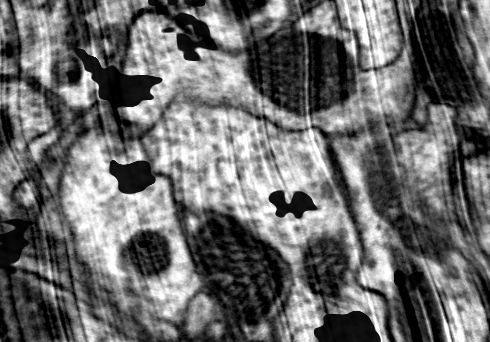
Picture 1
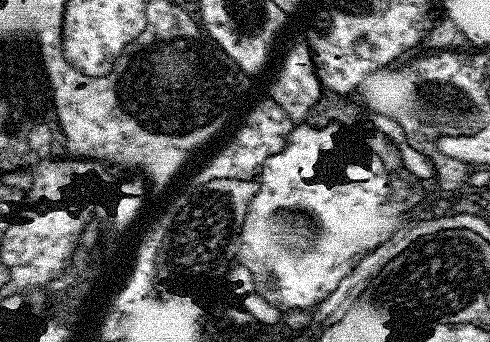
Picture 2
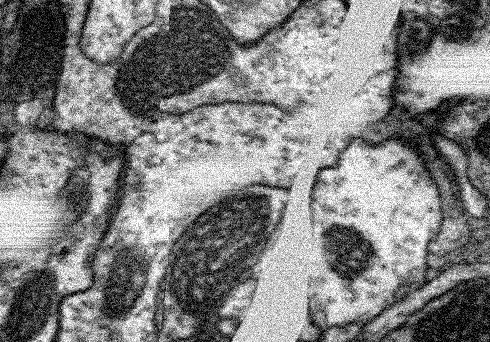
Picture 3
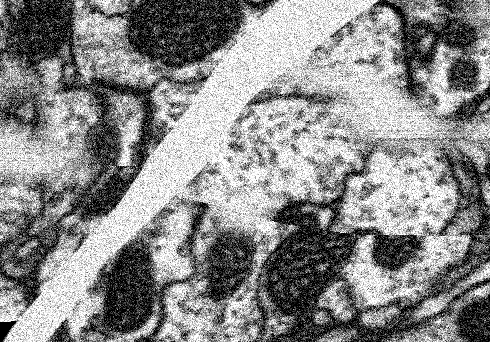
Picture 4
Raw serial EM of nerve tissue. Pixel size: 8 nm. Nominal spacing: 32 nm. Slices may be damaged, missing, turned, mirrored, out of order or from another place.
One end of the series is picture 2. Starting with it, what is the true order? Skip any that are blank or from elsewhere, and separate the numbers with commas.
2, 3, 4, 1

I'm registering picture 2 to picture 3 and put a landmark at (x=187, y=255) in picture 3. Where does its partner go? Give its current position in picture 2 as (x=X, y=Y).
(x=176, y=249)

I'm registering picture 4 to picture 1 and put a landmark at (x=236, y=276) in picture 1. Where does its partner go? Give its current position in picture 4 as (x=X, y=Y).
(x=311, y=267)

